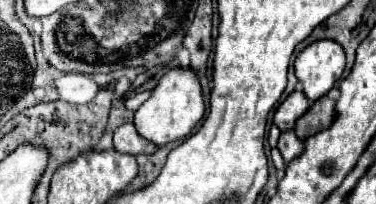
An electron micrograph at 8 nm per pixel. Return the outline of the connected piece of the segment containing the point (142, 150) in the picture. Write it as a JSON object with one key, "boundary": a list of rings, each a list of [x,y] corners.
{"boundary":[[[121,124],[117,130],[115,130],[115,136],[113,136],[113,146],[119,150],[119,152],[125,152],[125,154],[133,154],[133,156],[139,156],[139,154],[153,154],[157,148],[147,142],[145,138],[141,138],[135,130],[133,124]]]}

